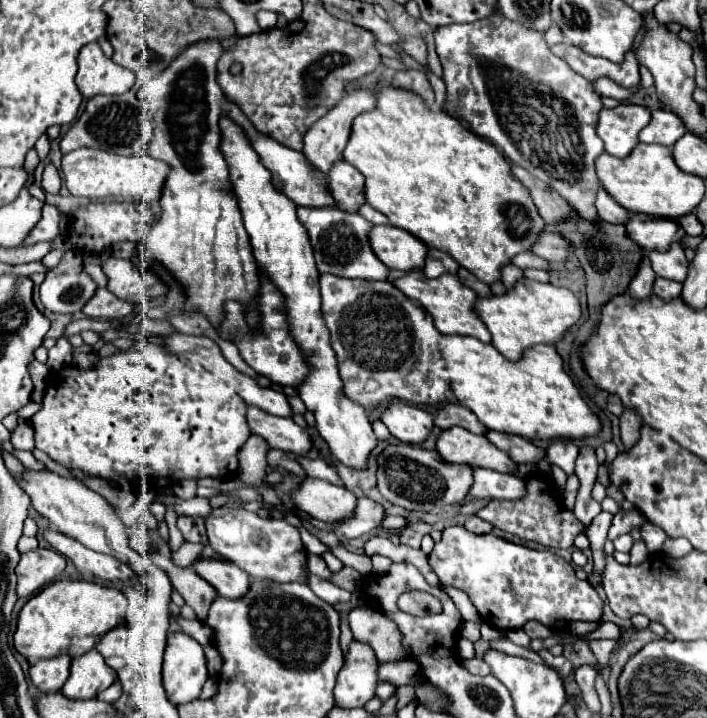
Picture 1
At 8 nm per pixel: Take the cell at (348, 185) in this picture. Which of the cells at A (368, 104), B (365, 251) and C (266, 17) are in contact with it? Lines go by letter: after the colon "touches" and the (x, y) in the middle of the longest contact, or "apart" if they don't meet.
A: touches (333, 164)
B: touches (346, 211)
C: apart

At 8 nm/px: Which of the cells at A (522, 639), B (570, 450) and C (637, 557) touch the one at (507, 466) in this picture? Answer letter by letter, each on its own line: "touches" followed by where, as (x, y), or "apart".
A: apart
B: apart
C: apart

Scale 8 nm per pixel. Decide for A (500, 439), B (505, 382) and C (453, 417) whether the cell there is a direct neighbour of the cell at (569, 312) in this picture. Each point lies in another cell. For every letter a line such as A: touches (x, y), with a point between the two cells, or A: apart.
A: apart
B: touches (524, 353)
C: apart

